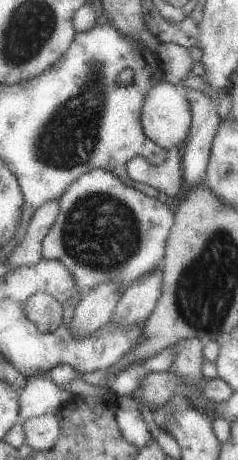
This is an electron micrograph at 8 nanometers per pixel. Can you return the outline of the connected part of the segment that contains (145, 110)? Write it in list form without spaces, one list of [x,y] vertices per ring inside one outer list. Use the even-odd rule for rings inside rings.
[[[166,82],[152,85],[144,95],[139,112],[140,126],[146,138],[167,151],[169,148],[181,148],[189,133],[191,112],[186,100],[185,89]]]

